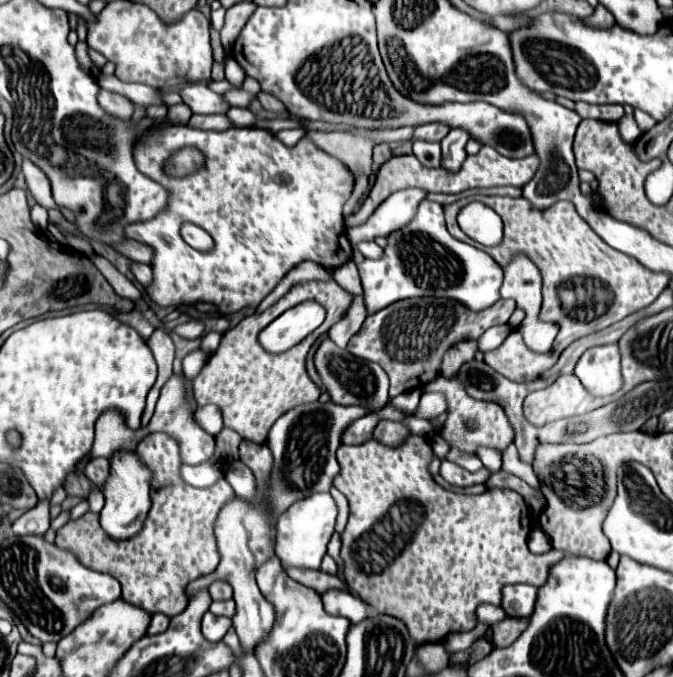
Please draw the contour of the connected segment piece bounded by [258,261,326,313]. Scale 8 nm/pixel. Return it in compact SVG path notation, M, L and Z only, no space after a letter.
M302 261L302 263L298 263L292 271L288 271L284 275L284 279L280 279L280 283L274 287L274 291L260 303L258 313L264 311L264 309L268 309L272 303L276 303L292 285L296 285L300 281L312 281L312 279L326 279L324 267L316 265L314 261Z

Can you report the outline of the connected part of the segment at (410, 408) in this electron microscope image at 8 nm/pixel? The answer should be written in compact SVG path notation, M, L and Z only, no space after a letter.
M420 389L404 391L404 393L398 395L396 399L390 399L390 403L396 405L396 407L400 407L400 409L404 409L408 415L412 415L412 413L416 411L416 407L418 407L418 397L420 397L420 395L422 395Z

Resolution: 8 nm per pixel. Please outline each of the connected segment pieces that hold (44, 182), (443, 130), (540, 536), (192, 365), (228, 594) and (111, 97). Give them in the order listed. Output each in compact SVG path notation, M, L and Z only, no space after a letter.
M24 159L22 163L22 173L26 177L26 183L28 183L28 191L34 195L34 199L46 207L46 209L52 209L56 207L54 199L52 199L52 187L50 187L50 181L46 177L46 173L34 165L30 159Z
M428 123L420 125L414 129L414 139L424 139L424 141L442 141L448 135L450 127L446 123Z
M536 529L536 531L530 533L528 545L530 545L530 551L532 551L532 553L546 553L546 551L552 549L548 535L546 535L544 531L540 531L540 529Z
M196 349L196 351L192 351L190 355L186 355L184 357L184 377L186 379L192 379L192 377L196 377L196 373L206 365L206 361L208 361L208 357L210 357L210 353L206 353L206 351L202 351L202 349Z
M214 581L210 587L210 595L214 601L220 599L232 599L232 587L228 587L226 581Z
M100 91L98 103L108 115L112 115L120 121L128 121L132 117L132 103L124 95L110 93L110 91Z

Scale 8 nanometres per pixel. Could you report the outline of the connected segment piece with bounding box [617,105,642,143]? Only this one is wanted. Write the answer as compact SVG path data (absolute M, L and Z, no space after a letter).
M624 105L625 115L618 121L618 129L620 135L624 141L628 143L634 143L642 135L635 119L634 119L634 108L629 105Z

